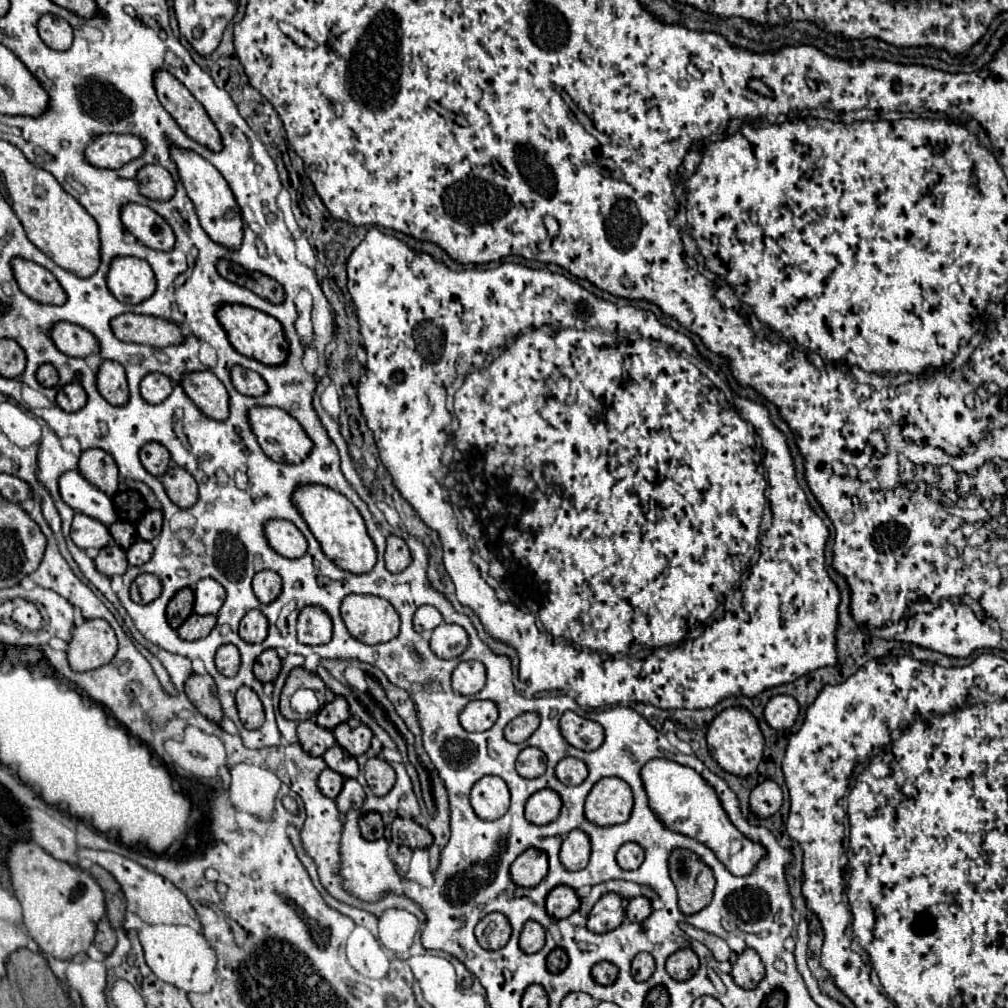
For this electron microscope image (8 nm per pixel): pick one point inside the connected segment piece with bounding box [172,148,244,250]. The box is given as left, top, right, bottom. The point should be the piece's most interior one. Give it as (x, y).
(215, 204)

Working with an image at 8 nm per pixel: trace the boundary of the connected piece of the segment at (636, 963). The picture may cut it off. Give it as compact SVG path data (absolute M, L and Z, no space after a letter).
M638 952L632 960L632 976L642 982L648 980L654 972L654 958L648 952Z

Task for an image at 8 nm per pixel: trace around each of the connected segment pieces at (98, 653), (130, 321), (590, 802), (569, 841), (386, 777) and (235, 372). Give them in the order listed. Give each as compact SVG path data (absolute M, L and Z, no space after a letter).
M86 620L82 626L76 626L72 632L72 640L68 646L68 662L76 672L96 670L108 664L116 654L116 634L106 620Z
M128 312L112 320L112 330L122 342L136 342L150 348L164 348L184 342L184 336L174 322L156 316L138 316Z
M602 778L586 798L586 818L598 826L622 824L630 818L634 796L622 778Z
M572 830L562 842L560 860L568 870L584 868L590 860L590 838L582 830Z
M378 756L366 760L364 774L366 774L366 784L372 788L372 792L376 796L384 796L396 782L394 768L386 760L382 760Z
M242 366L232 368L232 384L234 388L238 388L240 394L246 394L246 396L264 396L268 392L266 380L260 374L246 370Z

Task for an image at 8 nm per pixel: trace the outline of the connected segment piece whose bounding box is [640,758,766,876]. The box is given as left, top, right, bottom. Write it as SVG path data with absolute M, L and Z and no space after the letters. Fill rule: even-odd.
M656 758L656 760L650 760L648 764L644 764L640 774L642 774L644 788L646 788L646 794L650 800L650 808L656 812L656 816L668 828L704 842L710 850L714 850L718 860L722 860L724 866L732 874L748 876L756 868L756 864L766 856L766 848L760 842L752 842L742 832L736 830L736 826L730 822L726 810L722 808L722 802L720 802L716 790L696 770L682 766L678 762L672 762L672 760ZM736 836L744 840L744 848L738 854L732 854L730 840Z

